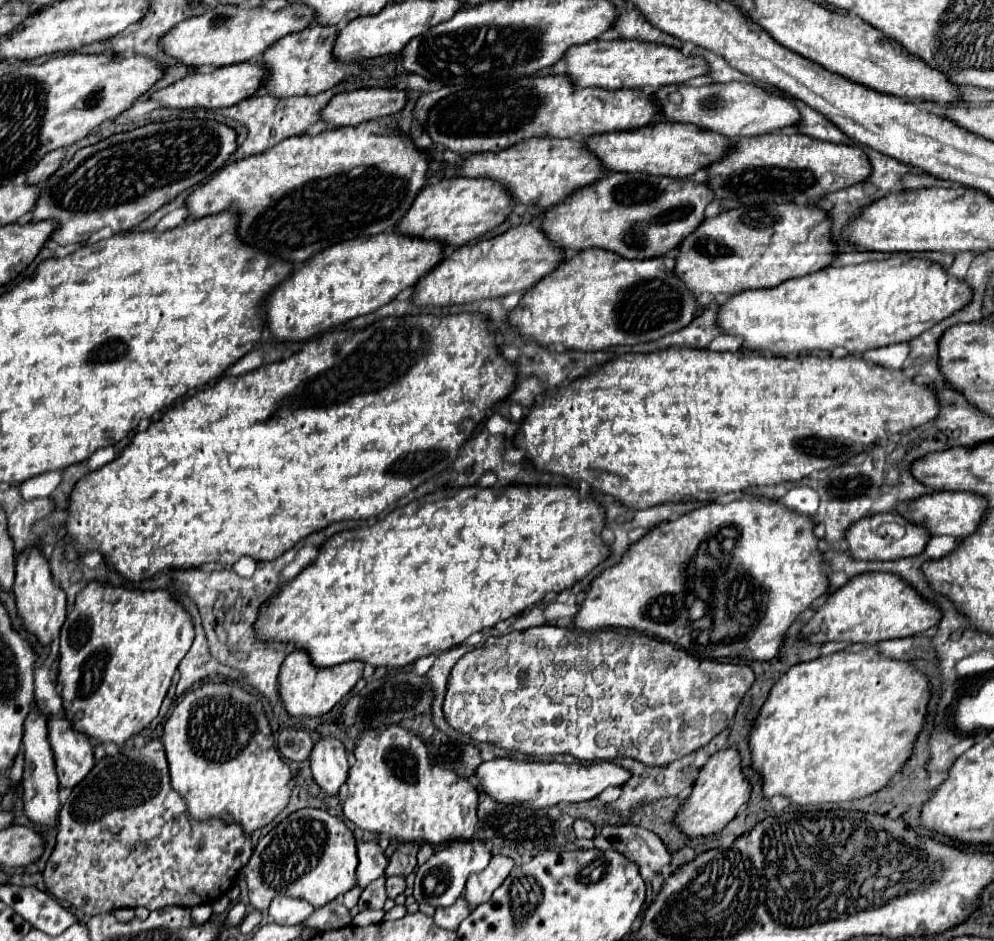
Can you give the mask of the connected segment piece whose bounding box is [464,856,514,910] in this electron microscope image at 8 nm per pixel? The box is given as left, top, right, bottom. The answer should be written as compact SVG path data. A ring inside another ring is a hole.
M492 856L490 864L482 872L472 874L468 878L466 890L464 890L464 900L470 904L470 910L474 910L476 906L490 900L492 892L508 878L512 866L514 866L512 858Z

